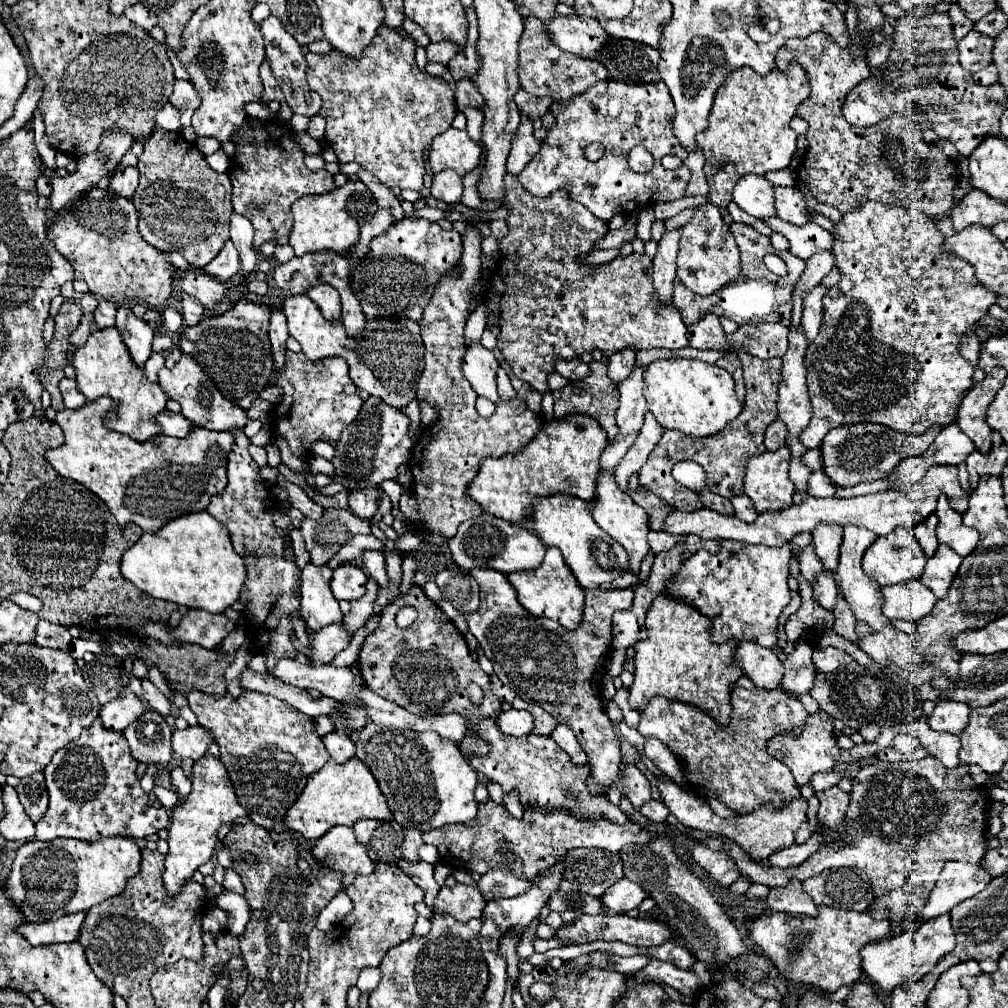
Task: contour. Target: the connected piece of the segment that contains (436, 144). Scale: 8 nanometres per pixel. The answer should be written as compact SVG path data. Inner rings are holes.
M450 127L448 131L434 137L428 163L434 173L440 173L444 169L454 169L460 177L464 177L478 165L480 153L482 147L474 143L466 135L466 131Z

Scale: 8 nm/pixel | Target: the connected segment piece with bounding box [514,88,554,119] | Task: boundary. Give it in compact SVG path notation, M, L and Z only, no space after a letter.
M521 88L516 93L514 100L518 109L522 113L530 115L532 119L534 117L542 117L550 109L550 105L554 103L554 99L550 99L550 95L546 99L538 99L538 97L534 97L534 95L529 94Z

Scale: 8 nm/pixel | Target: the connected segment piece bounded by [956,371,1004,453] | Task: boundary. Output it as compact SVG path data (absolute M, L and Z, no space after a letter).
M996 371L988 373L982 381L978 381L962 399L960 409L958 409L958 427L974 441L976 449L980 453L990 451L990 433L992 429L986 423L986 409L996 397L1004 383L1004 377L996 375Z

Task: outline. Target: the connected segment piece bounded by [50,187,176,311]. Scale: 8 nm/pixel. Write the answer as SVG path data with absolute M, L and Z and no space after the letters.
M94 187L94 189L86 191L58 221L54 221L50 225L50 239L56 245L56 249L68 261L72 261L76 279L84 279L90 287L90 293L116 301L116 303L126 303L126 305L144 303L152 309L162 311L164 307L168 307L168 299L172 297L172 277L176 273L176 267L172 267L164 259L162 251L148 245L140 237L136 227L138 227L138 219L136 219L136 209L134 209L132 201L118 197L110 189Z

